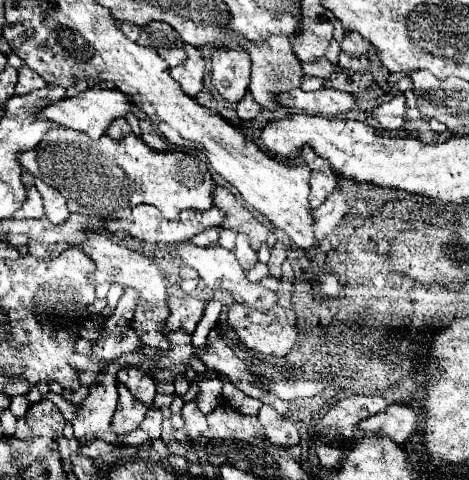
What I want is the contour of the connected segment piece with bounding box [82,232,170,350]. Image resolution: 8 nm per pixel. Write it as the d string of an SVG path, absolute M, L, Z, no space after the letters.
M90 232L88 242L82 244L82 248L96 262L96 272L92 274L94 284L110 282L110 284L120 284L124 288L132 286L132 288L140 290L142 298L140 298L140 306L134 312L132 324L134 324L138 336L144 340L144 344L148 344L152 348L160 348L160 350L170 350L170 342L164 334L164 324L169 315L168 294L166 294L164 278L162 278L162 268L156 264L156 260L152 260L150 256L144 256L140 252L134 252L130 248L124 248L124 246L112 242L108 236L102 236L98 232Z

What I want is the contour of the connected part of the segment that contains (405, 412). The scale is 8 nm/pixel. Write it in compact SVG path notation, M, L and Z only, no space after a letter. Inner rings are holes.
M390 404L384 412L378 412L368 420L360 422L360 430L364 432L384 430L388 438L392 438L400 445L405 445L410 440L410 436L417 433L422 420L424 416L420 414L420 410L406 404Z

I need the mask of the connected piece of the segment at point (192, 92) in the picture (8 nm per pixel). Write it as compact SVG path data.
M188 44L186 54L188 54L186 62L176 68L170 68L170 74L188 96L196 96L204 88L204 58L198 48Z

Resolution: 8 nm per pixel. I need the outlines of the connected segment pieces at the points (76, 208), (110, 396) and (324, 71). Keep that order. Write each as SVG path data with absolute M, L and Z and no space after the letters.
M56 126L52 128L36 150L20 154L20 164L24 170L34 174L36 178L44 178L50 186L58 188L68 198L68 210L80 214L92 214L94 218L120 218L124 208L138 206L138 204L152 204L156 206L166 218L176 218L180 210L194 208L194 210L208 210L214 206L214 188L216 182L212 174L202 166L194 154L170 150L170 152L154 152L144 144L142 138L128 134L120 142L112 142L106 134L104 138L92 140L88 134Z
M108 364L100 370L98 384L90 386L88 398L80 404L78 416L72 420L74 438L80 444L92 442L102 430L110 430L110 420L116 410L118 392L116 392L116 372L122 370L118 364Z
M322 56L322 58L316 58L314 62L302 64L302 70L306 76L318 76L318 78L328 80L332 76L332 72L340 72L342 68L340 68L340 64L334 64L326 56Z

